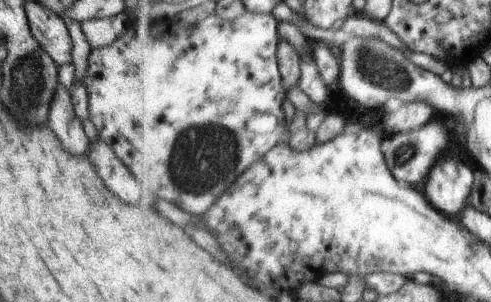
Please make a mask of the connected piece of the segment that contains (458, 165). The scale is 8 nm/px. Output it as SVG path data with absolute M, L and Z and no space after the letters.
M443 158L431 172L425 185L427 198L449 216L459 216L470 204L474 191L473 170L459 158Z

